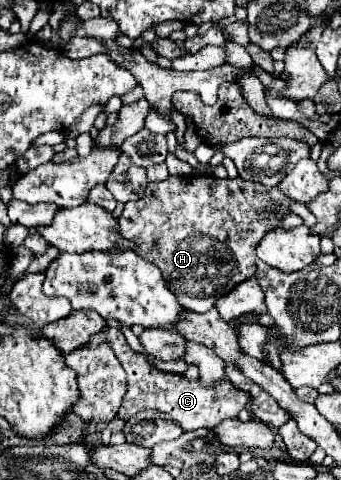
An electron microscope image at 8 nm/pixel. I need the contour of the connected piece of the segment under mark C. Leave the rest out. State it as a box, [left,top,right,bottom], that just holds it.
[105,327,249,431]

